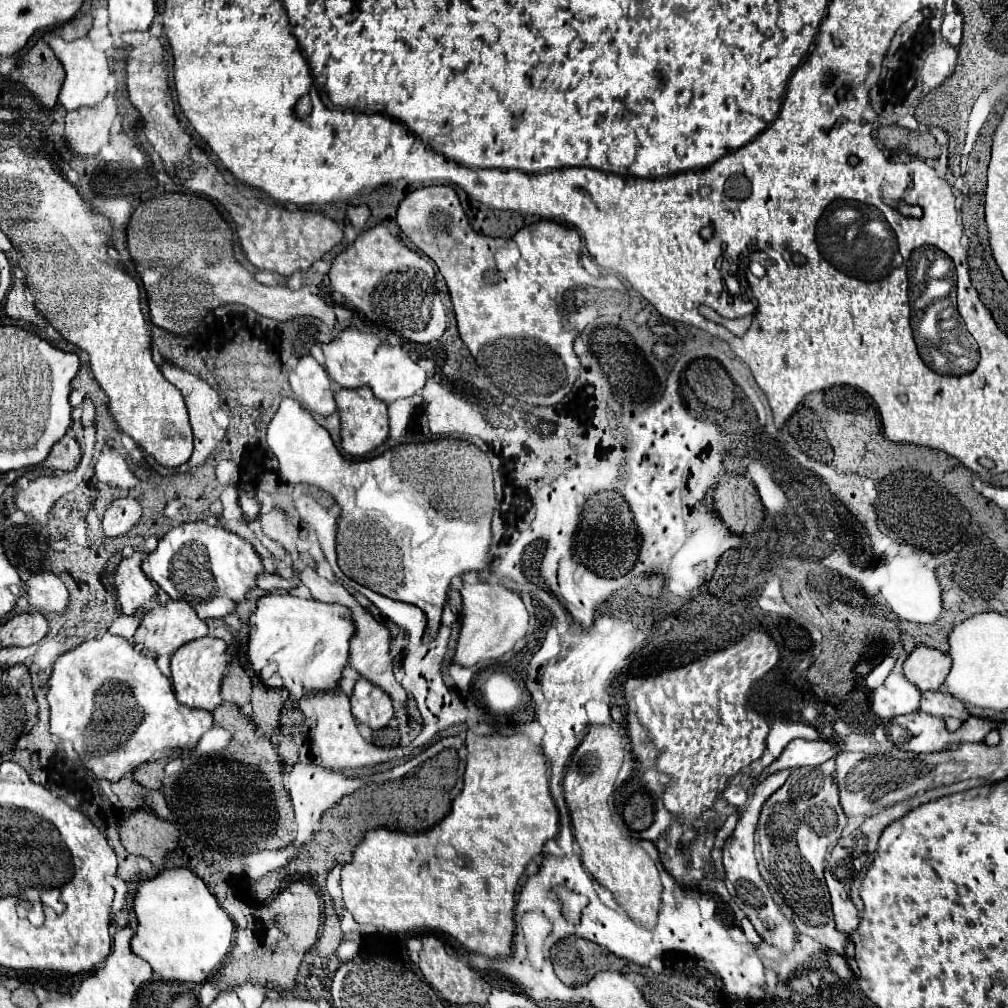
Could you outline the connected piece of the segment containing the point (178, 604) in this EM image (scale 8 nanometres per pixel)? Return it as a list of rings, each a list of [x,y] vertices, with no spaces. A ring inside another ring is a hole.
[[[168,600],[162,606],[152,608],[150,612],[144,614],[142,624],[134,634],[134,640],[136,640],[138,646],[142,646],[144,650],[150,650],[150,652],[154,652],[158,656],[160,654],[172,656],[180,646],[188,644],[190,640],[204,638],[204,636],[208,636],[208,632],[210,630],[206,626],[206,622],[198,618],[198,614],[194,612],[194,608],[188,602],[184,602],[184,600]]]

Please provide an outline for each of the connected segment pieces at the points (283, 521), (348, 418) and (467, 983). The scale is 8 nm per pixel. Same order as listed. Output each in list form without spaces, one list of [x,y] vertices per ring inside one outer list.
[[[274,510],[274,514],[260,516],[260,522],[262,522],[262,532],[268,538],[280,542],[286,548],[286,552],[292,554],[292,558],[298,558],[298,550],[296,550],[298,526],[292,524],[282,510]]]
[[[368,386],[356,388],[356,390],[338,390],[334,394],[334,400],[338,404],[338,414],[342,420],[342,448],[350,456],[364,456],[378,448],[388,438],[388,406],[372,396],[372,390]]]
[[[422,936],[420,940],[424,944],[424,950],[420,952],[418,966],[420,966],[426,982],[432,988],[436,988],[446,1002],[462,1004],[462,1006],[464,1004],[480,1004],[480,1006],[486,1004],[486,1000],[490,996],[490,984],[474,968],[470,968],[466,962],[462,962],[462,960],[458,960],[454,956],[448,956],[446,950],[444,950],[444,944],[438,938]]]

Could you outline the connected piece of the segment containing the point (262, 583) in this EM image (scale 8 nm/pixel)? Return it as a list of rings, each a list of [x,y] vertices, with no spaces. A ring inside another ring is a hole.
[[[260,574],[256,584],[258,584],[262,590],[266,590],[266,592],[274,592],[274,590],[292,590],[294,586],[298,586],[298,578],[294,578],[292,582],[288,582],[288,580],[284,580],[282,576],[276,576],[276,574]]]

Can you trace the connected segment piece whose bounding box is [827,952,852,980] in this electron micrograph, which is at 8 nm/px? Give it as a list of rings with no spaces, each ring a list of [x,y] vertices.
[[[833,952],[827,953],[827,961],[831,966],[831,969],[842,978],[842,980],[848,980],[850,978],[850,967],[847,964],[845,957],[840,956]]]

